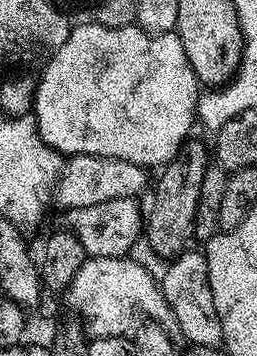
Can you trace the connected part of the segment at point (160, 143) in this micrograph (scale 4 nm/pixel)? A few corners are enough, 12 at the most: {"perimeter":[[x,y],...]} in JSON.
{"perimeter":[[72,26],[43,142],[159,169],[201,84],[174,33]]}

